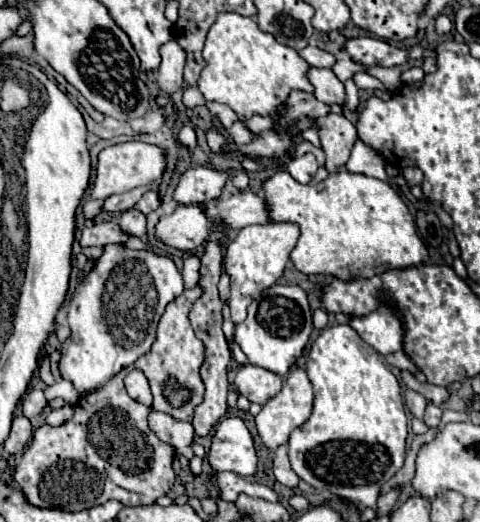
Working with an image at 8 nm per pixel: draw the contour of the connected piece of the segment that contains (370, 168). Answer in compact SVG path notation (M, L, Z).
M357 141L353 151L351 151L351 157L349 161L345 163L345 169L351 171L351 173L363 173L363 175L371 175L371 177L377 177L381 181L387 181L387 183L393 183L394 186L407 185L406 180L398 175L396 177L389 177L387 171L385 171L385 161L383 157L371 149L369 145L365 145L363 141Z

